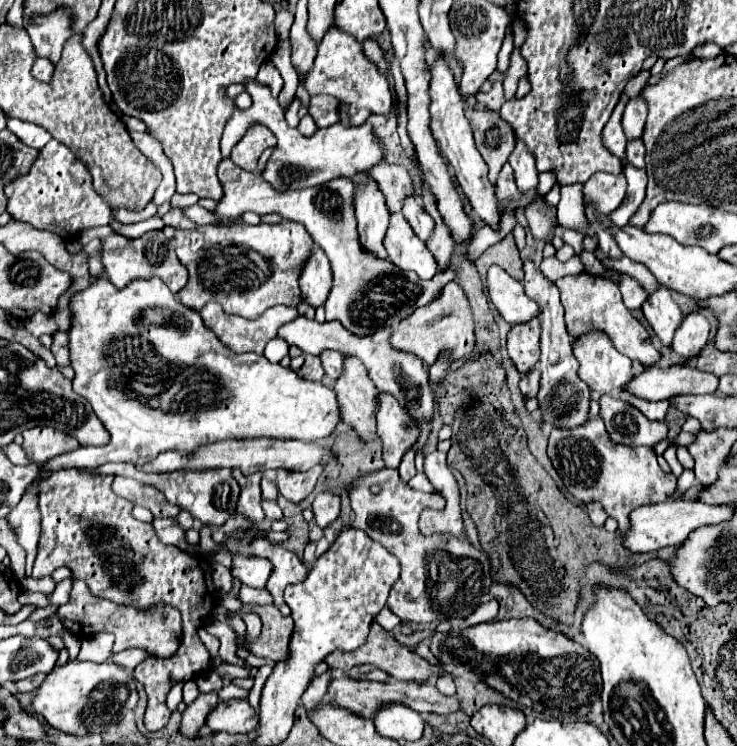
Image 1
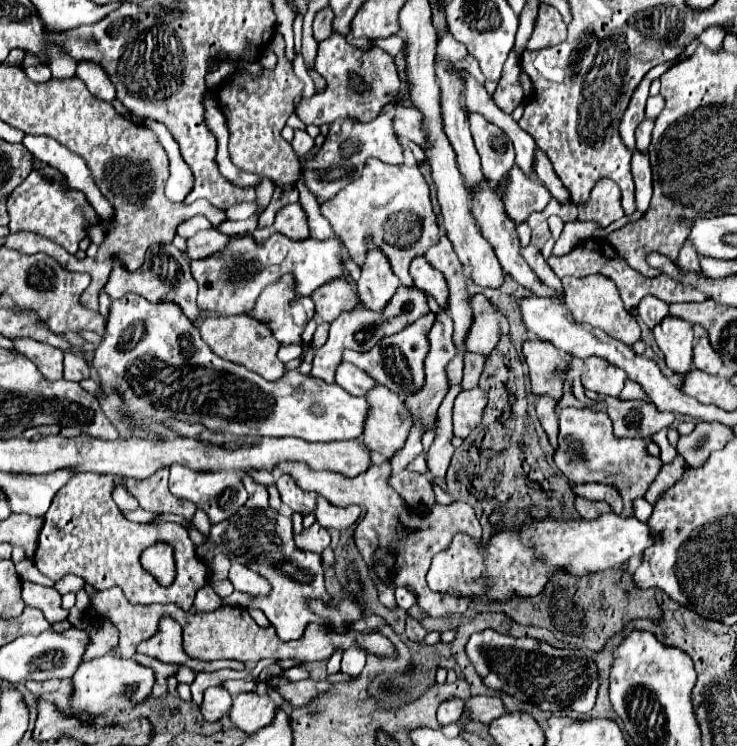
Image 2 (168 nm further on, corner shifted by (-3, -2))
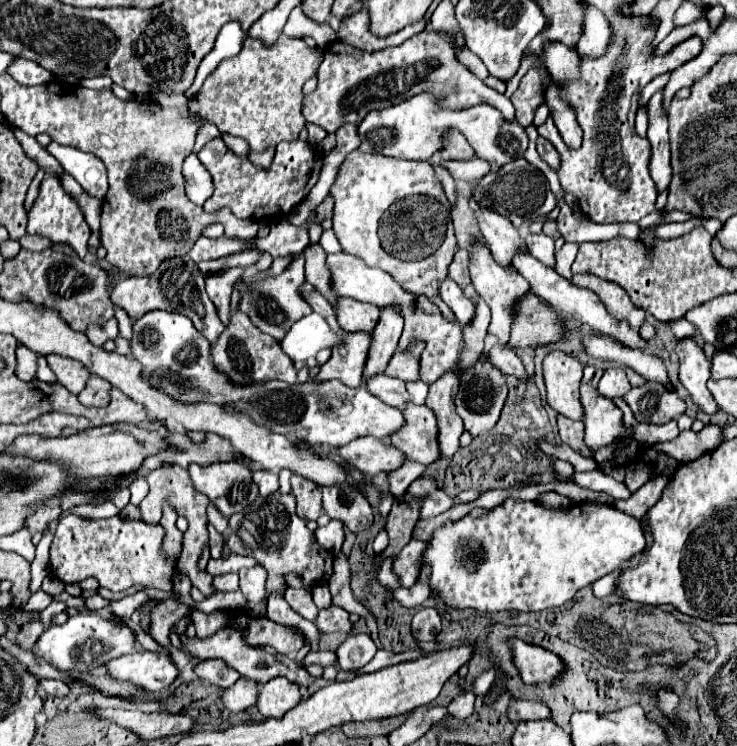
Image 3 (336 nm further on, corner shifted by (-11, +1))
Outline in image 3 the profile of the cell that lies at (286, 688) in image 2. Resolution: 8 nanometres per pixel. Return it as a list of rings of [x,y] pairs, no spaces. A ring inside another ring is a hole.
[[[225,626],[217,634],[205,638],[205,640],[187,638],[185,634],[181,634],[179,640],[181,640],[181,644],[185,646],[185,650],[189,652],[189,656],[193,660],[203,662],[203,660],[211,660],[211,658],[221,658],[233,670],[237,670],[243,678],[257,680],[259,684],[265,684],[265,682],[269,682],[269,680],[273,680],[277,676],[285,676],[285,678],[289,678],[291,682],[295,682],[299,686],[309,686],[313,682],[313,676],[303,666],[299,666],[297,662],[293,662],[289,656],[279,654],[277,650],[273,650],[269,646],[251,646],[251,644],[247,644],[243,630],[241,628],[235,628],[235,626]]]

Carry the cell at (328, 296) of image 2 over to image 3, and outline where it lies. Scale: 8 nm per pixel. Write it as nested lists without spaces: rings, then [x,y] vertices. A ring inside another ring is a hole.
[[[339,298],[337,320],[345,332],[373,332],[379,322],[379,308],[375,304]]]

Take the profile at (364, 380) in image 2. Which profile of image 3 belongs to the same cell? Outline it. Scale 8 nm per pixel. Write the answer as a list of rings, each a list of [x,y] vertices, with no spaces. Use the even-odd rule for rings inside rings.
[[[385,374],[375,376],[375,380],[371,380],[371,384],[365,384],[365,386],[371,394],[375,394],[383,402],[387,402],[389,406],[395,406],[399,410],[403,410],[411,400],[409,392],[405,388],[405,382],[391,378],[391,376],[385,376]]]

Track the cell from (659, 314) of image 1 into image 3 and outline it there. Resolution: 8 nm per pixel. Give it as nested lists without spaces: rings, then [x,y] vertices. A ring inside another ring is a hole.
[[[683,340],[677,346],[677,354],[681,362],[681,368],[679,368],[681,384],[689,390],[699,410],[703,410],[705,414],[715,414],[717,404],[707,388],[707,380],[711,378],[711,372],[709,372],[709,360],[703,354],[703,348],[697,346],[693,340]]]

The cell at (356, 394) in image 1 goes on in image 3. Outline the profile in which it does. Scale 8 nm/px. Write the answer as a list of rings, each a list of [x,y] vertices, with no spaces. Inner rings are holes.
[[[407,404],[403,412],[407,424],[391,436],[391,444],[399,448],[409,460],[429,466],[441,458],[439,450],[439,432],[437,432],[437,416],[427,406]]]

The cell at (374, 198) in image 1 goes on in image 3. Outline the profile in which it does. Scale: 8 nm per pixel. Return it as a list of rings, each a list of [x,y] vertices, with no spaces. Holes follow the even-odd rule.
[[[381,310],[381,318],[379,318],[379,324],[375,326],[371,346],[369,346],[367,364],[363,370],[363,384],[369,378],[385,372],[391,356],[397,350],[401,332],[403,332],[403,320],[399,320],[399,316],[395,316],[395,312]]]

